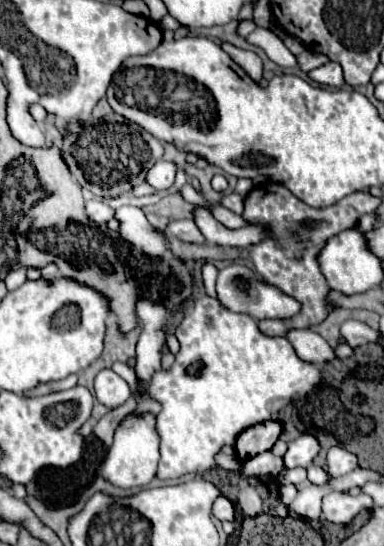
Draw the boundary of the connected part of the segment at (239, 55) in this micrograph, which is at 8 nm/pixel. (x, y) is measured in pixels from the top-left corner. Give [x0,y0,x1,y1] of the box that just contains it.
[220,43,262,81]

